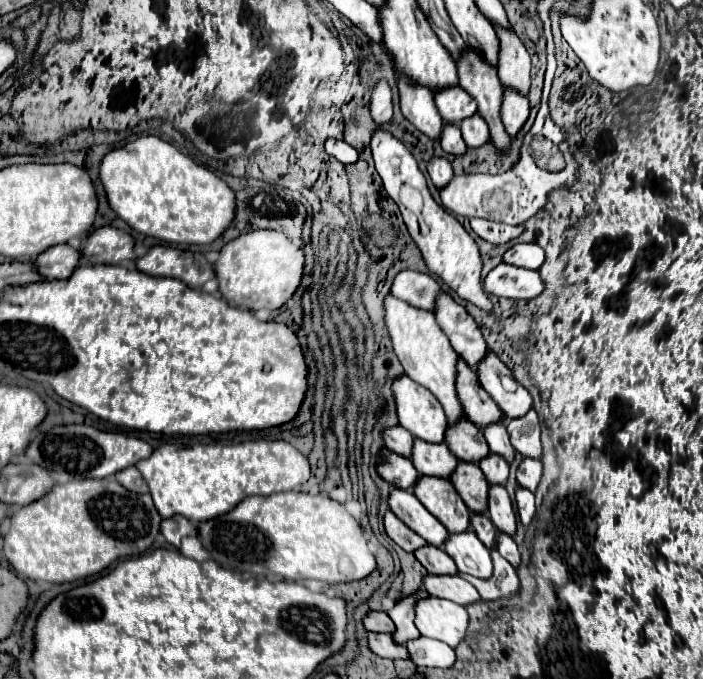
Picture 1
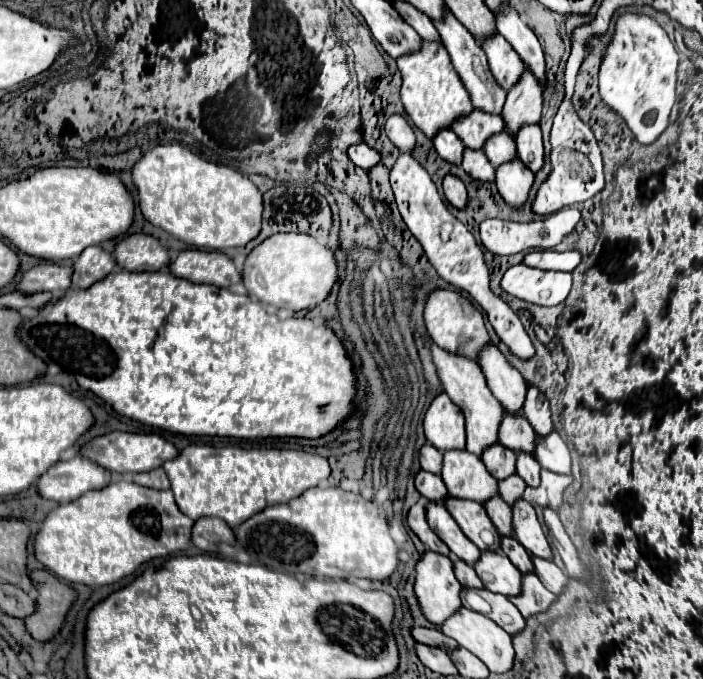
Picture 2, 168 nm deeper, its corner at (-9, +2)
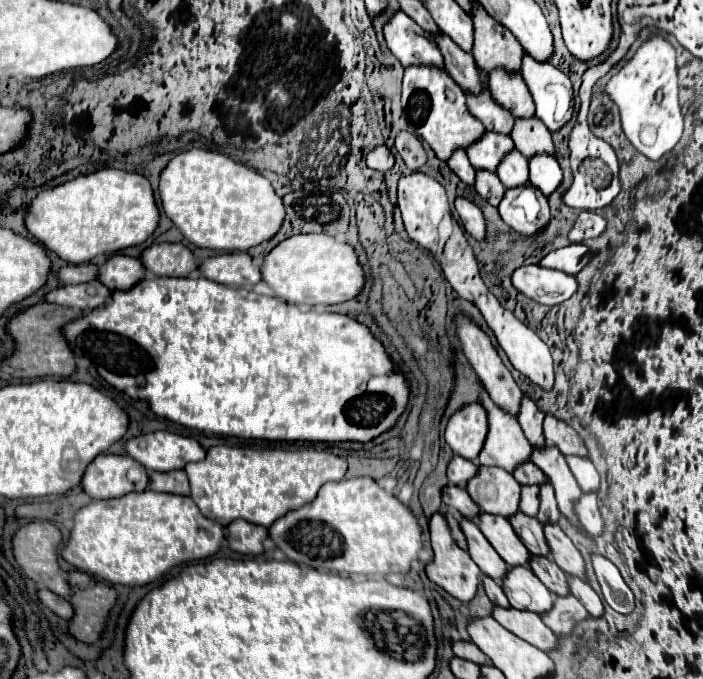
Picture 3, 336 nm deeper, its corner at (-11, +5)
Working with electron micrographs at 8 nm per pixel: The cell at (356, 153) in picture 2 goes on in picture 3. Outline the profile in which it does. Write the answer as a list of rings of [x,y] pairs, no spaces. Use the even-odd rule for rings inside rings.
[[[380,145],[380,147],[376,147],[376,149],[372,149],[368,155],[366,155],[366,165],[370,167],[370,169],[376,169],[376,171],[388,171],[388,169],[392,169],[392,165],[394,165],[394,155],[388,151],[388,147],[384,147],[384,145]]]

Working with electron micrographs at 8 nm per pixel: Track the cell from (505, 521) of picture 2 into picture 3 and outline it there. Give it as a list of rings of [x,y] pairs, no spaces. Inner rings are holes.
[[[514,513],[508,517],[508,521],[528,551],[532,551],[534,555],[548,557],[548,547],[544,545],[544,533],[538,519],[528,517],[524,513]]]

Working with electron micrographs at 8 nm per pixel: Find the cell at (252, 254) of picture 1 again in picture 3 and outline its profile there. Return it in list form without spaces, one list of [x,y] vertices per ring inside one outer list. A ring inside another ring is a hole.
[[[294,235],[280,241],[262,265],[262,281],[274,291],[280,301],[306,305],[334,305],[356,297],[364,285],[364,273],[348,243],[336,241],[330,235]]]

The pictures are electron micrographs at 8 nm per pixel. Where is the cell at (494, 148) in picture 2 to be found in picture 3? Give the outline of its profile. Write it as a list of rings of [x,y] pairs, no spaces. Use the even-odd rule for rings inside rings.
[[[512,149],[502,157],[498,163],[498,177],[504,183],[504,187],[516,187],[524,185],[528,181],[528,159],[520,155],[518,149]]]

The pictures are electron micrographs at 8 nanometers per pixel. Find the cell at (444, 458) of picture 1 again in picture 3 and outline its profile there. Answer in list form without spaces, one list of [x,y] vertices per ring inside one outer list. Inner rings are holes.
[[[478,465],[476,475],[466,483],[472,501],[486,513],[508,517],[518,511],[520,483],[504,469]]]

